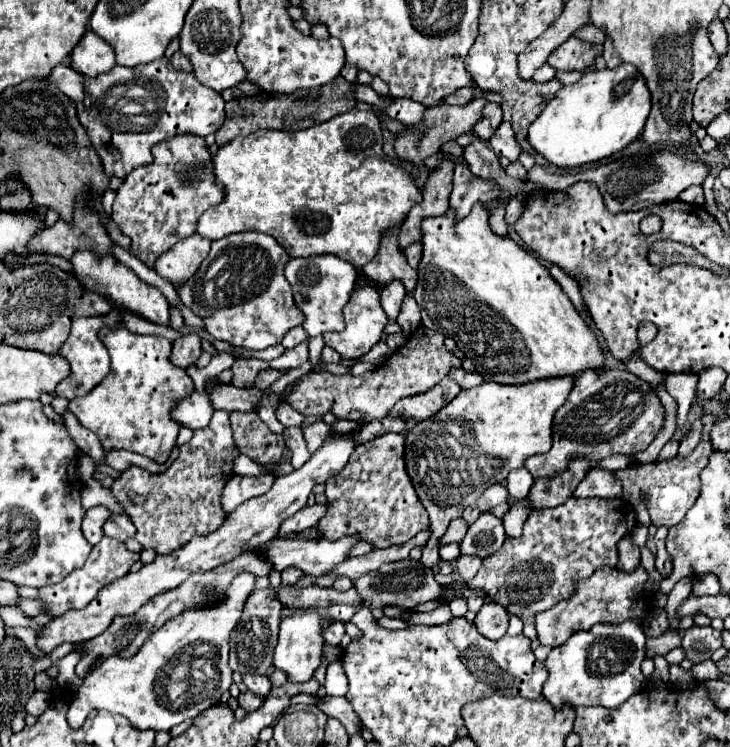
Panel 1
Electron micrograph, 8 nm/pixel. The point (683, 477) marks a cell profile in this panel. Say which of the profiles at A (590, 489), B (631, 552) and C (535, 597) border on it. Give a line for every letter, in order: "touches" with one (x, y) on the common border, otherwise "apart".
A: touches (620, 483)
B: apart
C: touches (628, 501)

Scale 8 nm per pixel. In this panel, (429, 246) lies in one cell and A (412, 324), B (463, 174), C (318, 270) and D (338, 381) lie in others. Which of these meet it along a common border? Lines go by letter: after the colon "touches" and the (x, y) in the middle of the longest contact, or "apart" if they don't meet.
A: touches (419, 307)
B: touches (468, 214)
C: apart
D: touches (433, 330)

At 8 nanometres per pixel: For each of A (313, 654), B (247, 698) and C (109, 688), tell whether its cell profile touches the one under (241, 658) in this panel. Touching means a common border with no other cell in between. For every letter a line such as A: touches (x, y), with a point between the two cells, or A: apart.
A: touches (275, 645)
B: apart
C: touches (232, 630)

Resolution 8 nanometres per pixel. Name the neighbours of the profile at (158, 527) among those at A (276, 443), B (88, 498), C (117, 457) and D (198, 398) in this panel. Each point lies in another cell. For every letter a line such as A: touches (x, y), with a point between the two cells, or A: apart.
A: touches (232, 434)
B: touches (118, 500)
C: touches (152, 472)
D: touches (208, 424)

